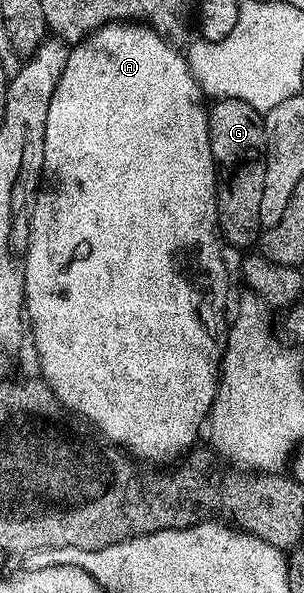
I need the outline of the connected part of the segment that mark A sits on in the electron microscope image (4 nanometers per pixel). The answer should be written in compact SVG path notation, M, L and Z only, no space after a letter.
M112 22L103 24L90 36L80 40L67 53L65 70L61 70L61 78L53 90L53 98L49 102L49 114L45 118L45 158L43 159L43 174L41 183L33 196L31 208L31 233L27 236L27 256L22 257L25 270L25 320L29 325L29 336L35 339L35 352L39 355L39 368L42 379L57 394L57 398L68 412L82 418L88 425L93 426L94 431L102 439L119 445L126 450L136 461L146 462L151 466L171 466L184 454L196 447L199 431L204 431L205 421L208 419L211 407L215 401L215 392L219 388L219 377L223 362L223 349L227 346L227 333L229 320L223 317L223 311L227 308L227 264L223 261L224 241L219 230L219 207L217 206L217 169L215 159L211 153L211 139L209 138L209 126L207 125L208 105L205 103L203 91L199 83L193 78L191 67L187 64L186 55L178 52L176 45L163 36L159 36L146 23L143 22Z

